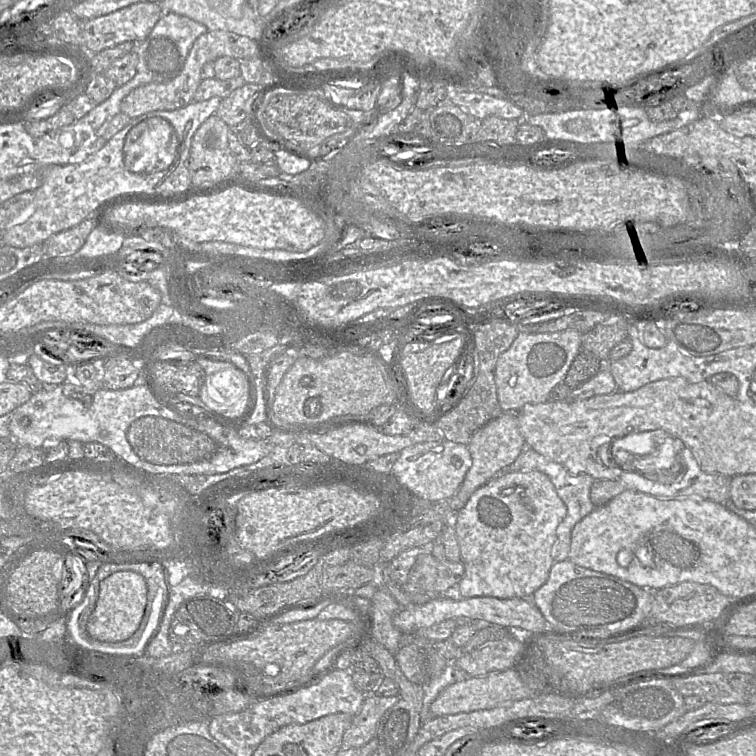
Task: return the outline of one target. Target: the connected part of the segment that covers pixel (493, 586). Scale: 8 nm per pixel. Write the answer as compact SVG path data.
M502 471L478 488L453 518L465 573L457 586L440 596L455 600L476 596L497 598L531 598L548 579L554 563L552 546L557 528L567 513L567 507L544 473L531 471Z

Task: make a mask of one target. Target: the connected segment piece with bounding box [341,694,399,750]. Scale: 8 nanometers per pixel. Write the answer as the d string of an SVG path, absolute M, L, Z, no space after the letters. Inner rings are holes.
M398 694L388 697L366 695L359 712L343 734L341 750L361 747L373 739L380 718L398 700Z

